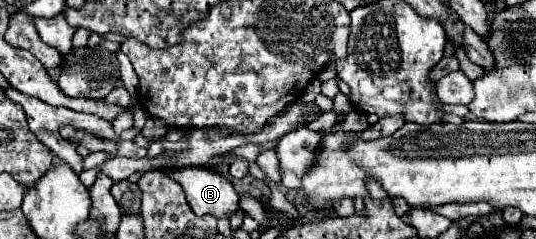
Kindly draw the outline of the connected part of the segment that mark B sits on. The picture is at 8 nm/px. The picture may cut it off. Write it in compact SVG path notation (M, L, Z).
M173 161L165 163L163 171L183 187L195 215L215 215L219 219L231 217L231 213L237 211L239 195L221 173L203 165L179 165Z

